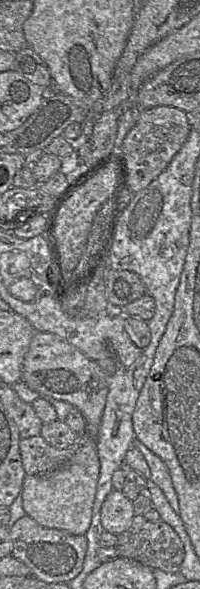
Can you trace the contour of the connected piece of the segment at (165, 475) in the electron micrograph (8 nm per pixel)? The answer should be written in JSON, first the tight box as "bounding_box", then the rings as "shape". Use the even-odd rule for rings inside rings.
{"bounding_box":[132,438,179,514],"shape":[[[138,438],[133,440],[132,447],[136,447],[143,454],[150,468],[150,479],[161,488],[173,510],[179,514],[178,496],[164,461],[147,448]]]}

